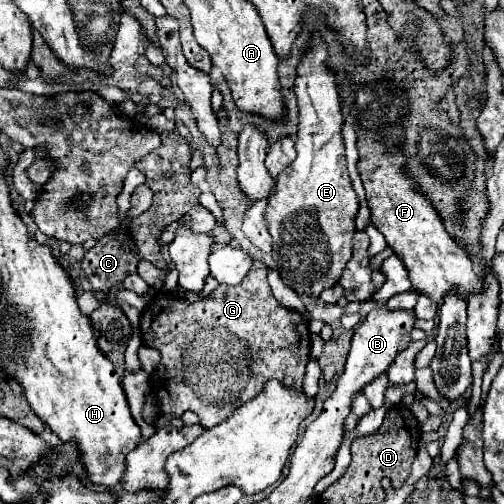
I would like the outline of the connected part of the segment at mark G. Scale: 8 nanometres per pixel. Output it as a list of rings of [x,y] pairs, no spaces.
[[[254,260],[252,270],[238,286],[220,284],[212,294],[198,302],[188,302],[182,298],[170,298],[168,294],[152,302],[140,320],[142,342],[146,346],[158,348],[162,354],[160,366],[154,370],[150,386],[160,404],[160,418],[156,428],[170,424],[174,416],[192,410],[198,414],[202,426],[212,428],[232,414],[232,410],[250,398],[254,398],[270,378],[278,378],[286,386],[302,388],[304,368],[310,358],[310,332],[308,322],[296,310],[282,306],[270,290],[266,264]]]

